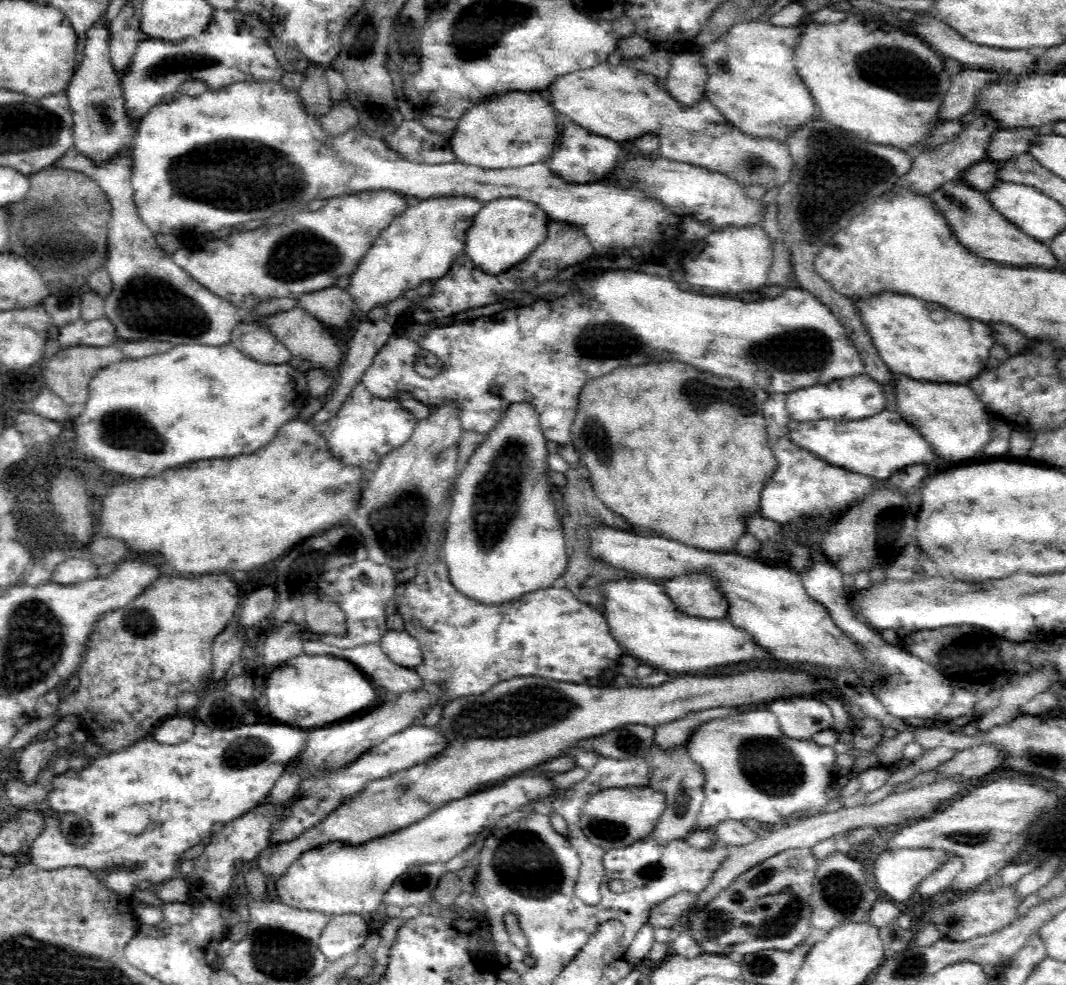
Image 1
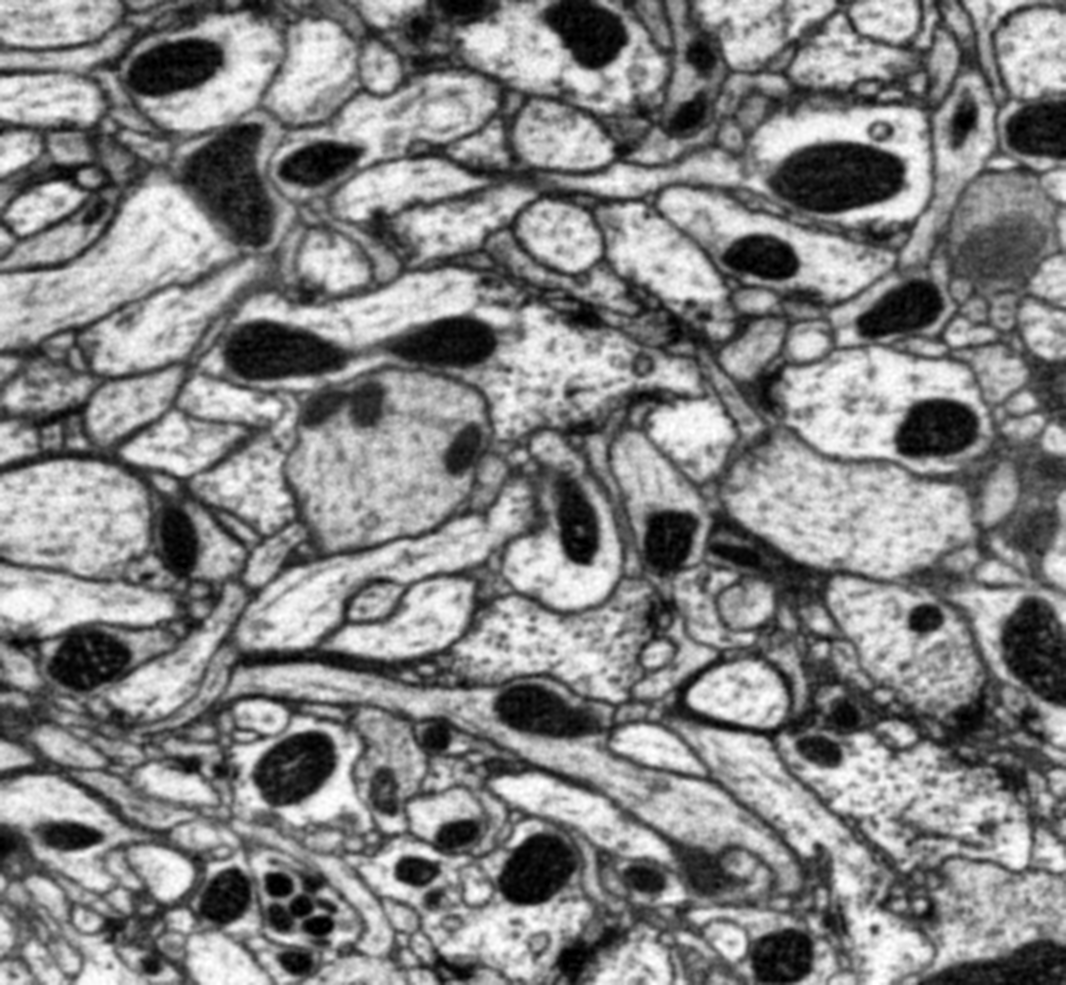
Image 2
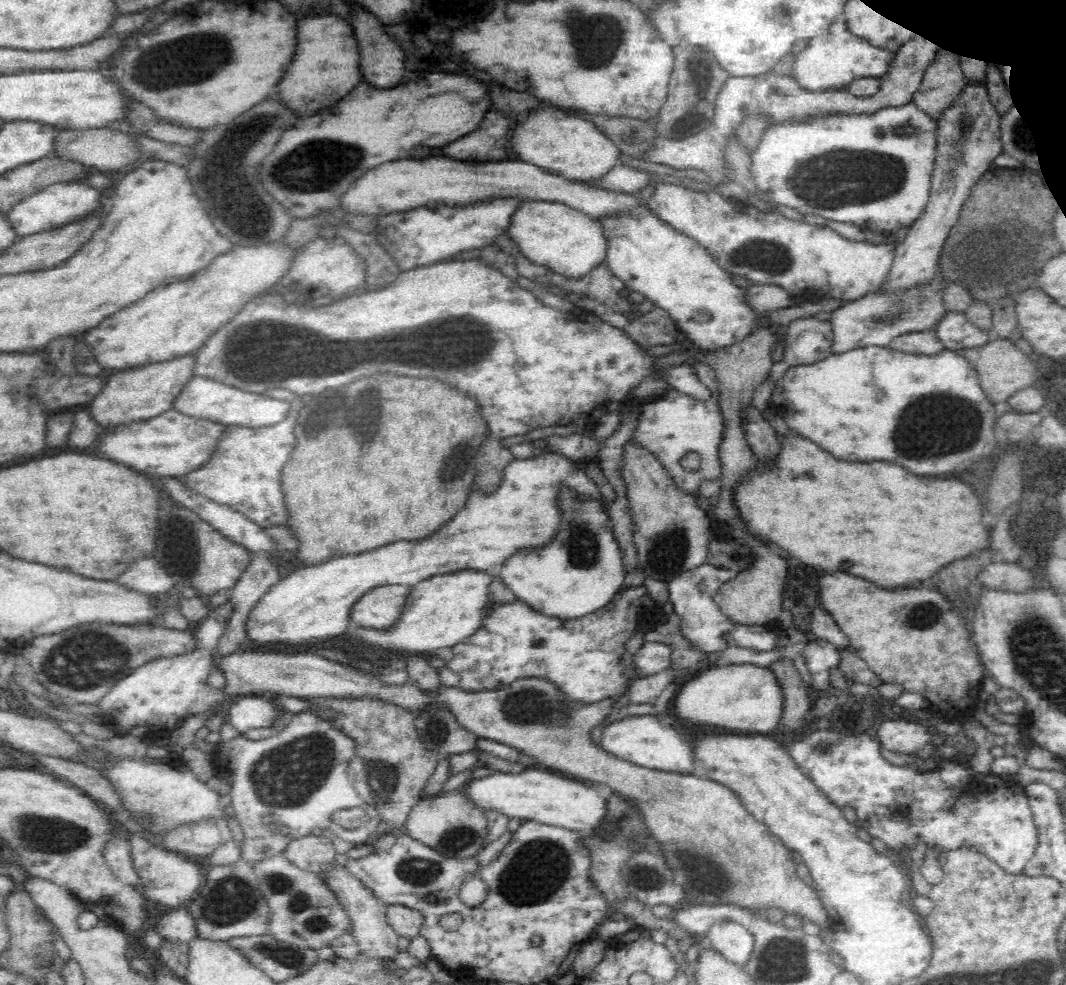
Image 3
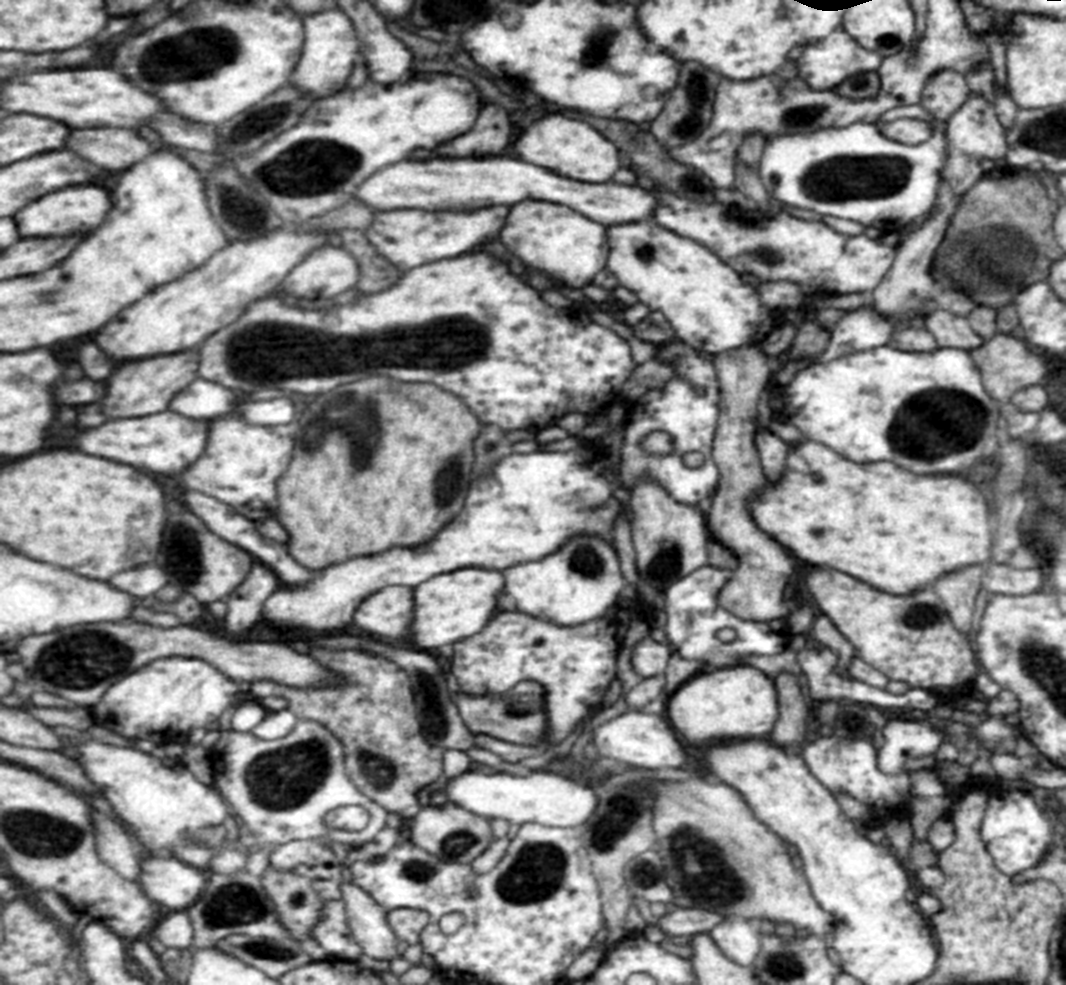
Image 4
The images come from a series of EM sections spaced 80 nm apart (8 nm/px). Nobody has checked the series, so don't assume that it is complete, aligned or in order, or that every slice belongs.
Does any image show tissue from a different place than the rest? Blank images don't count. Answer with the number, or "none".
none

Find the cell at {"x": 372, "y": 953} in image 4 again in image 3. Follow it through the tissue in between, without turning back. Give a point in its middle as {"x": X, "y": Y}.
{"x": 376, "y": 939}

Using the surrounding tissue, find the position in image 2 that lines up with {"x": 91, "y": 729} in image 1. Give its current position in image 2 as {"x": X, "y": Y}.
{"x": 974, "y": 729}

